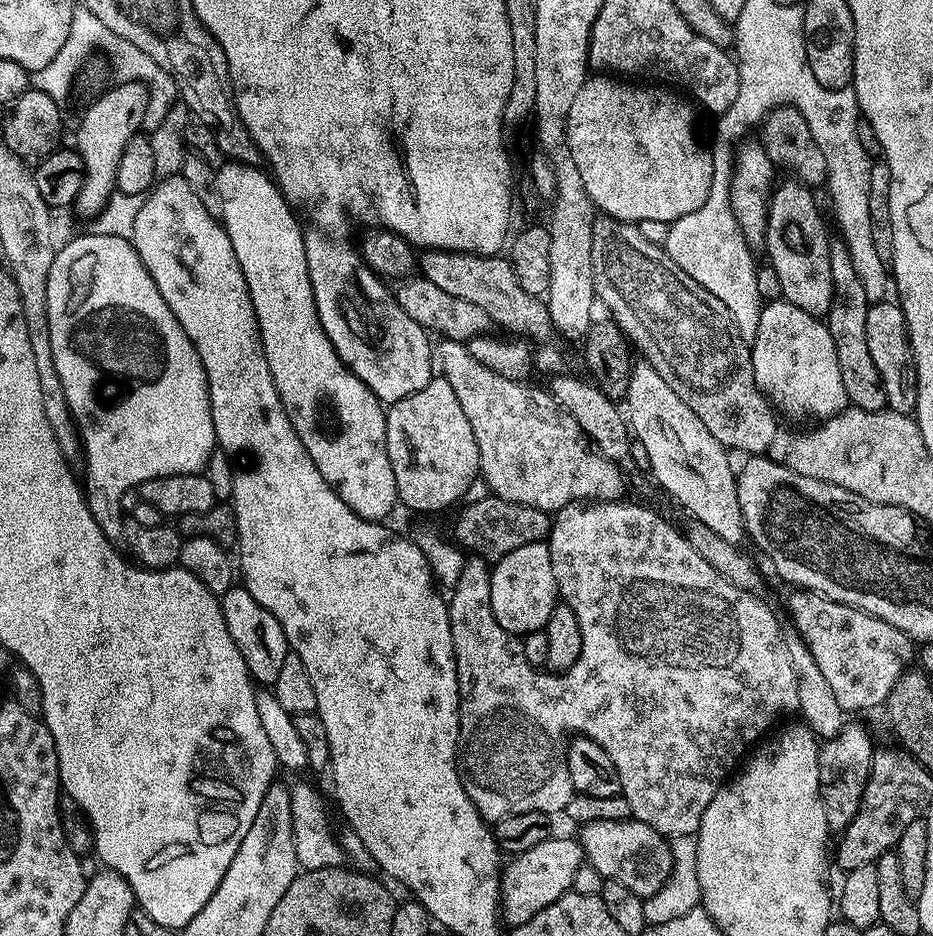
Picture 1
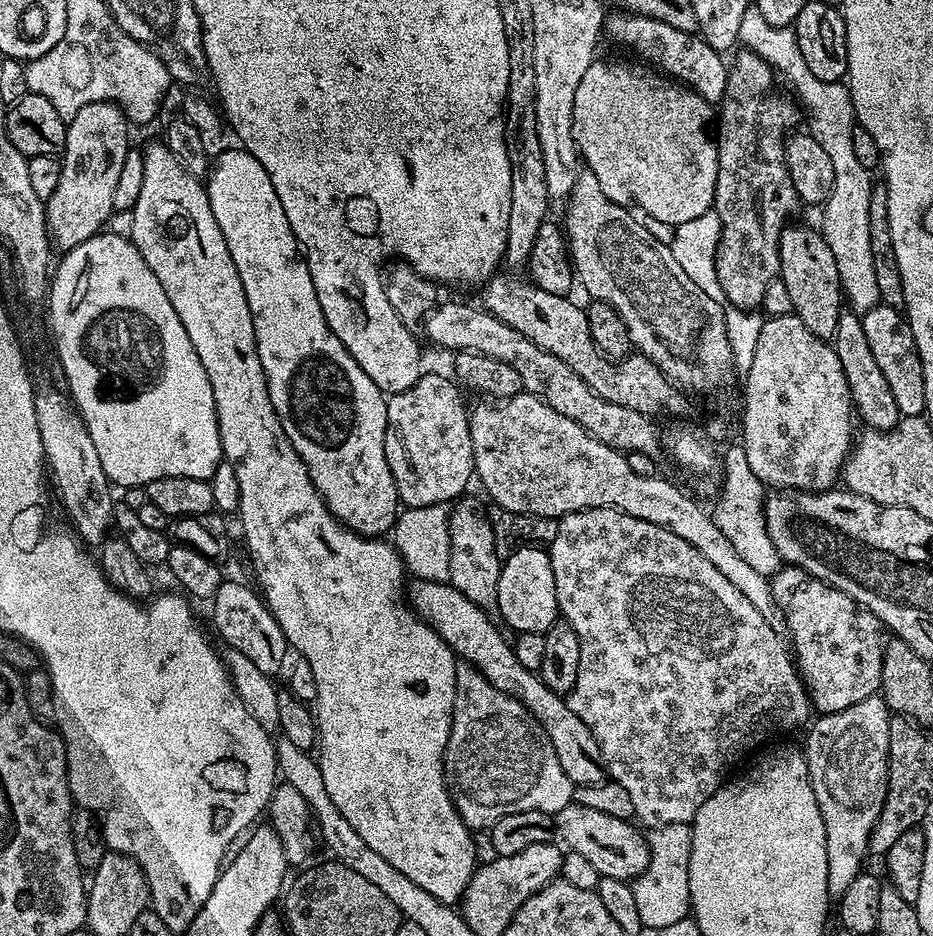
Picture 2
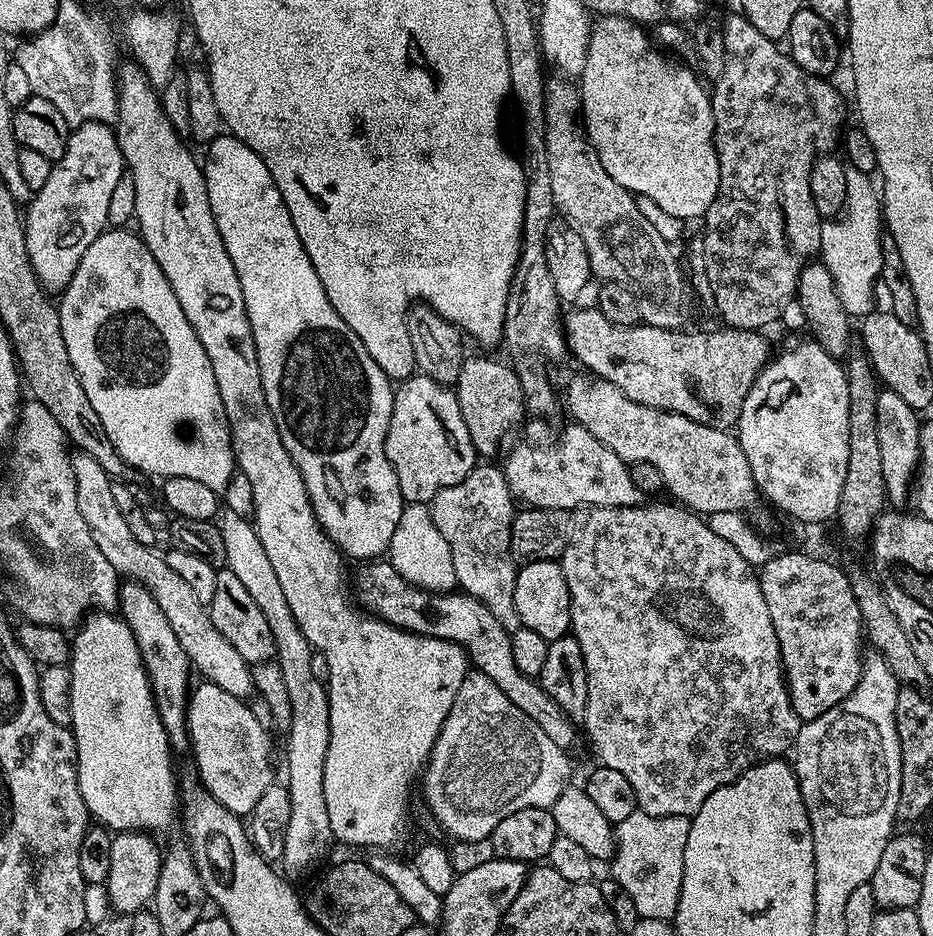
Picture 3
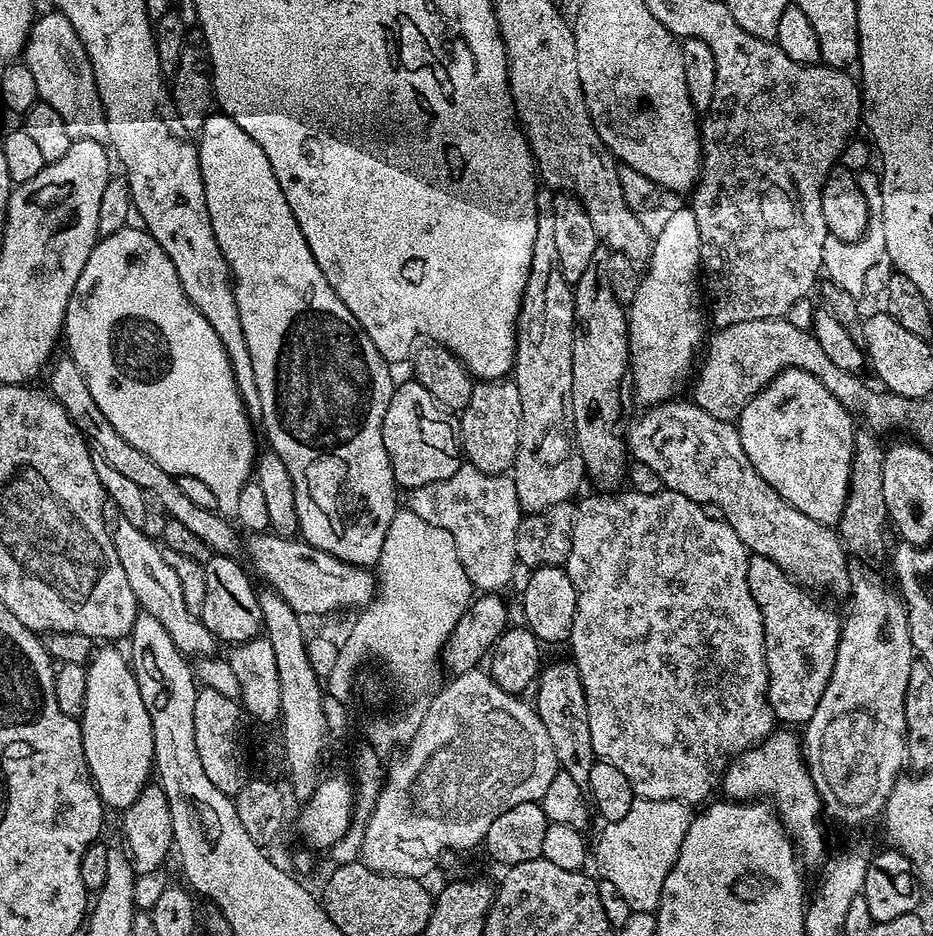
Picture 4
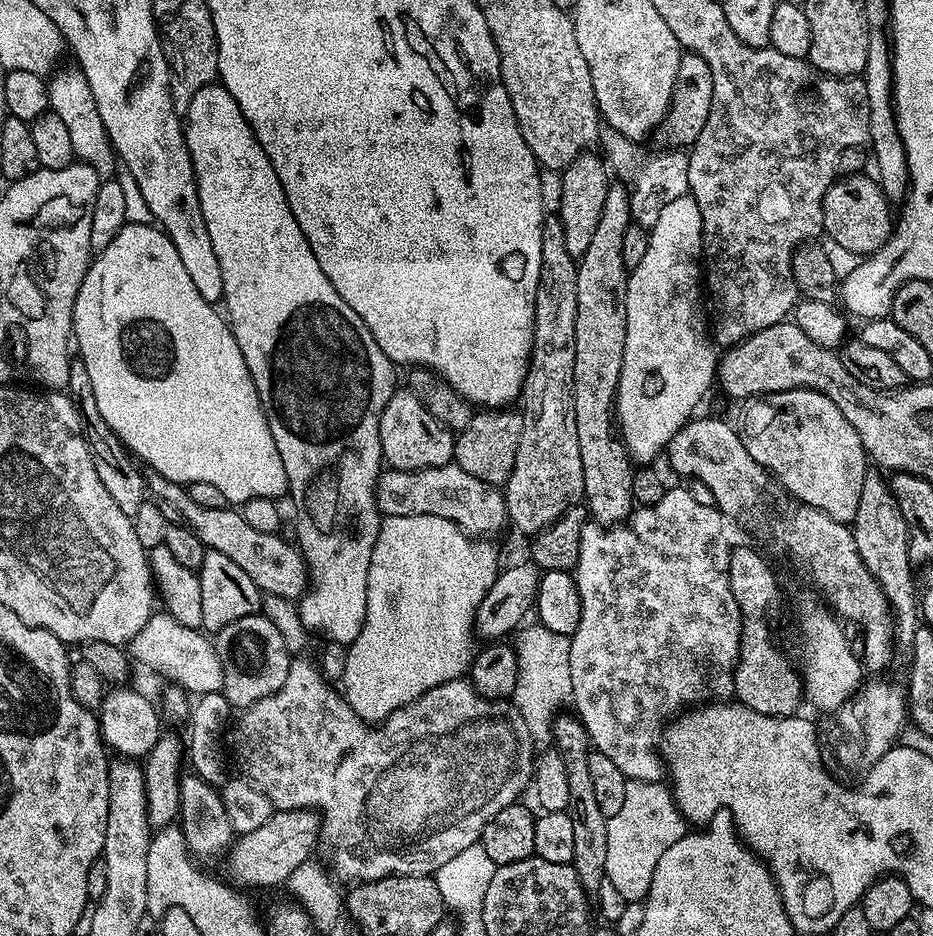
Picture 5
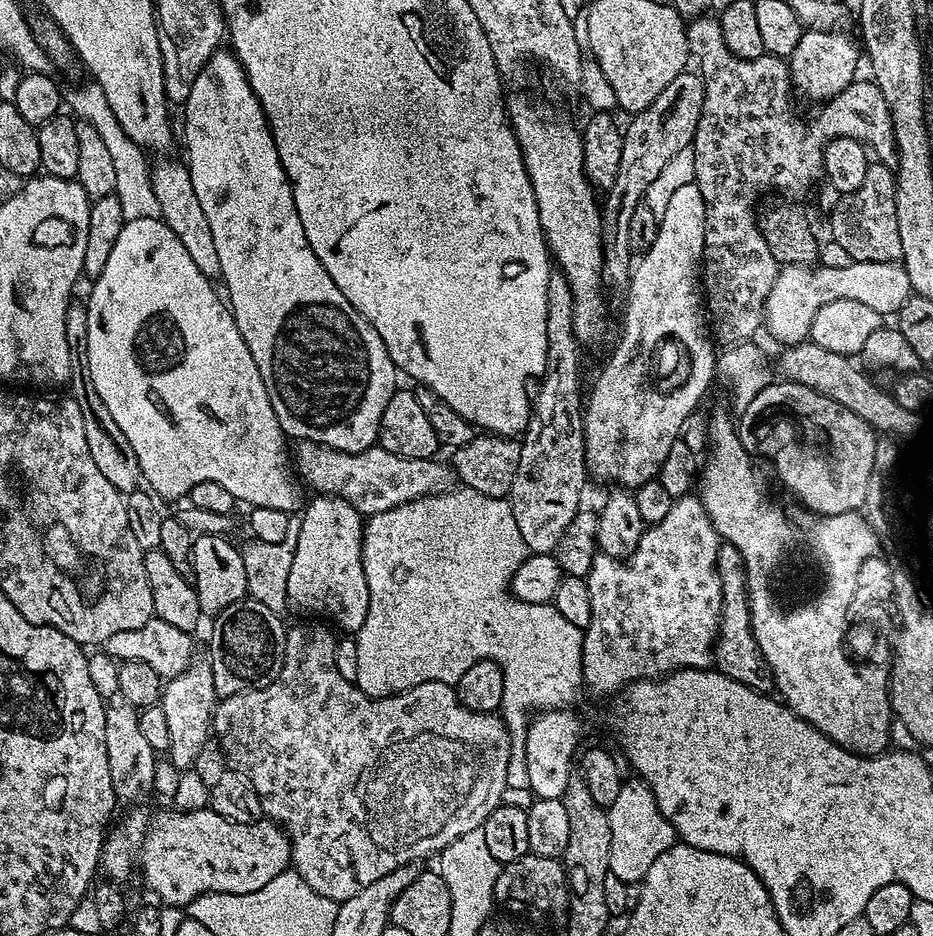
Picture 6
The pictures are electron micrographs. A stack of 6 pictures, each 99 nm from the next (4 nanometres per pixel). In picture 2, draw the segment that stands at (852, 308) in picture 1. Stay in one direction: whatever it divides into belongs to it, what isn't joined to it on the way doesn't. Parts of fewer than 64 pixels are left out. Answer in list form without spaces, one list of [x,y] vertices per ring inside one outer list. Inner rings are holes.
[[[851,310],[841,311],[838,318],[838,330],[834,337],[834,347],[838,362],[842,362],[842,374],[846,374],[846,386],[852,399],[852,406],[857,417],[865,421],[867,427],[876,428],[879,432],[888,432],[899,425],[902,417],[890,394],[890,386],[882,374],[878,362],[874,362],[874,353],[870,351],[870,342],[866,342],[864,321]]]

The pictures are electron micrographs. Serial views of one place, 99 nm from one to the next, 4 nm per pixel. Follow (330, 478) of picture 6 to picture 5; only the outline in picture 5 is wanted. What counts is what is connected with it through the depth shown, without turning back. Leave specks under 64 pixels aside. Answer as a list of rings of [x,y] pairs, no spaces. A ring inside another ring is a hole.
[[[454,462],[422,470],[388,468],[381,471],[376,480],[376,504],[384,516],[430,514],[454,522],[473,538],[488,538],[496,534],[496,524],[504,528],[500,516],[508,520],[506,502],[500,504],[503,492],[496,496],[499,490],[499,487],[474,478],[474,474],[466,474],[466,470]]]

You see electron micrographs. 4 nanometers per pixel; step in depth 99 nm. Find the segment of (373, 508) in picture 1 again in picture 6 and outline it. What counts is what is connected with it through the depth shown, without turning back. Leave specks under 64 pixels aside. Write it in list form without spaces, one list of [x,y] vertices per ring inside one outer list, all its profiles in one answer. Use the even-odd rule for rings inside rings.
[[[217,50],[202,66],[198,78],[194,78],[194,86],[190,86],[190,94],[182,105],[184,111],[184,152],[190,182],[194,182],[194,194],[198,194],[198,203],[206,214],[206,222],[210,222],[210,234],[214,234],[214,246],[218,250],[220,263],[219,279],[224,280],[223,291],[227,303],[232,310],[232,317],[250,350],[254,354],[254,362],[258,366],[258,374],[262,374],[262,382],[266,382],[266,394],[270,394],[270,406],[274,406],[274,414],[278,414],[278,426],[282,426],[285,437],[299,442],[309,440],[314,444],[325,444],[339,452],[361,452],[377,443],[382,422],[382,410],[386,410],[386,402],[398,390],[396,363],[390,358],[382,338],[378,338],[378,330],[346,302],[342,290],[334,286],[334,278],[326,274],[322,262],[310,250],[310,242],[306,242],[306,230],[302,230],[302,218],[298,218],[298,210],[294,210],[294,194],[290,182],[286,178],[286,170],[278,158],[278,150],[274,146],[274,138],[268,129],[268,120],[260,108],[248,80],[244,76],[244,67],[237,62],[235,55],[228,50]],[[316,494],[313,497],[302,508],[296,549],[286,585],[288,603],[293,609],[317,612],[320,615],[317,617],[323,618],[341,633],[355,634],[366,622],[366,610],[370,606],[370,590],[366,586],[362,566],[365,521],[360,512],[340,496]]]

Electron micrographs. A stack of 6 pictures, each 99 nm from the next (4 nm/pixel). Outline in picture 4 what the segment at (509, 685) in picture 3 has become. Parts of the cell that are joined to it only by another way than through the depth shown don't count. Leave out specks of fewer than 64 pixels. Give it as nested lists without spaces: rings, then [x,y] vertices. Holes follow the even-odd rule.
[[[252,534],[247,537],[244,548],[248,551],[247,563],[252,563],[251,571],[264,579],[263,583],[278,593],[282,602],[290,606],[297,616],[307,618],[307,616],[324,616],[327,612],[332,612],[335,608],[356,608],[363,610],[368,607],[368,603],[376,596],[378,581],[367,567],[358,564],[347,564],[314,546],[310,546],[303,538],[289,538],[284,534]]]

